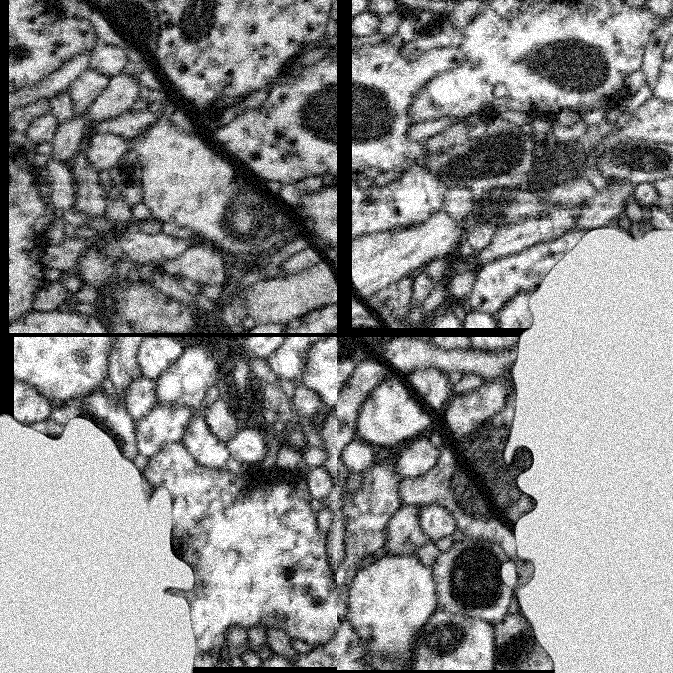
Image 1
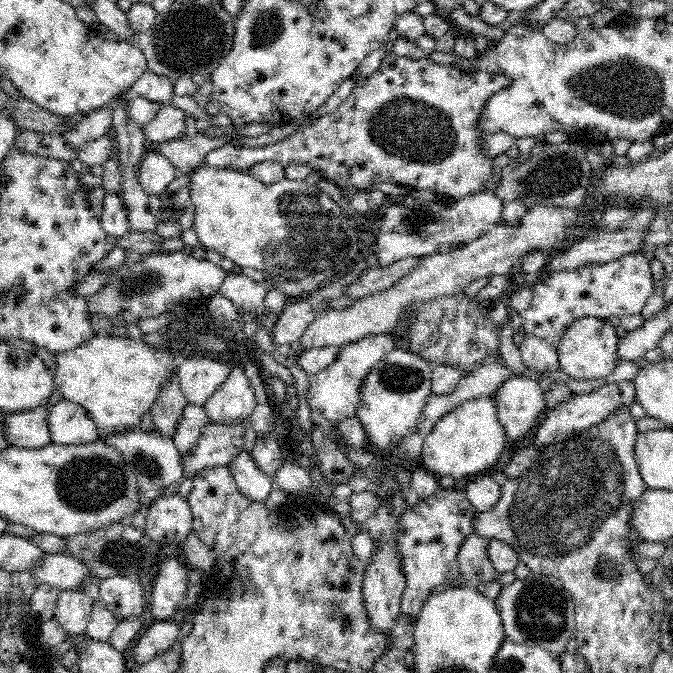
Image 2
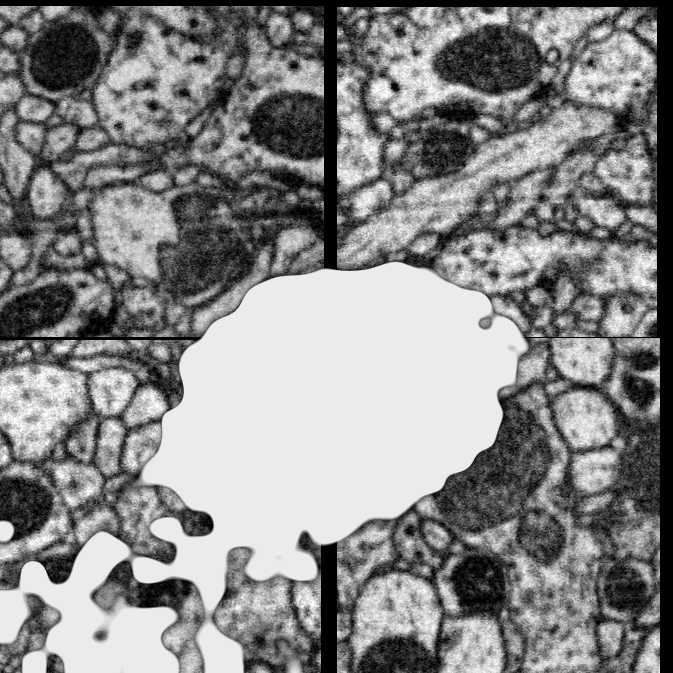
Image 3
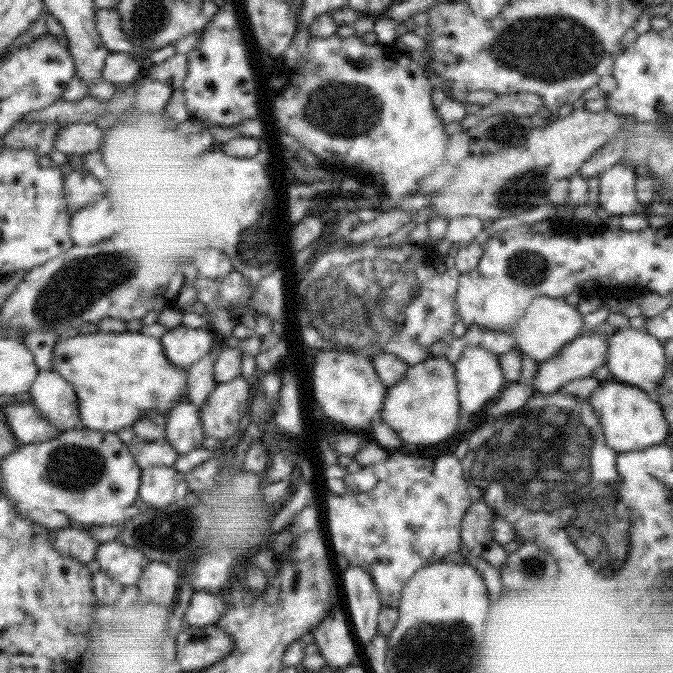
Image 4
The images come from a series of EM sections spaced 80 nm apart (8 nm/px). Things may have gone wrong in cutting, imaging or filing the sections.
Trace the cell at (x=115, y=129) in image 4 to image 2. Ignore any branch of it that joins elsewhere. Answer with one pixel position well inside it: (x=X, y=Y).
(x=156, y=173)

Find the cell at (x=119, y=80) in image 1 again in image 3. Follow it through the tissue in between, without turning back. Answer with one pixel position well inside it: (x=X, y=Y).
(x=59, y=140)

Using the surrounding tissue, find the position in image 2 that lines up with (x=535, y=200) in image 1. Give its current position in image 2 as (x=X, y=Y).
(x=587, y=222)

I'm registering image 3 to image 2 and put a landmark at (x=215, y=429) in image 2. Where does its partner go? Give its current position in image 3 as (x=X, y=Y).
(x=127, y=439)

